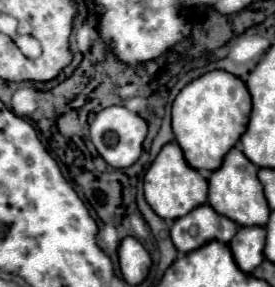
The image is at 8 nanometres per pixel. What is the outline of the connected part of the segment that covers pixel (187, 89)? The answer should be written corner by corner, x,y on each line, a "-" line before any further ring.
213,69
191,83
187,83
173,101
173,133
175,141
185,153
185,159
195,169
215,171
223,161
223,155
237,145
239,137
247,129
251,115
251,95
243,79
237,75

